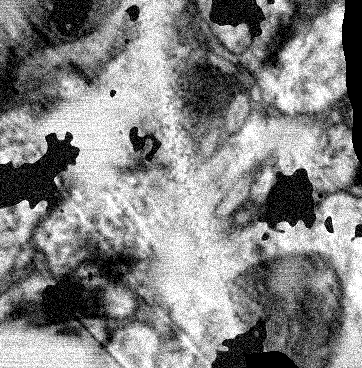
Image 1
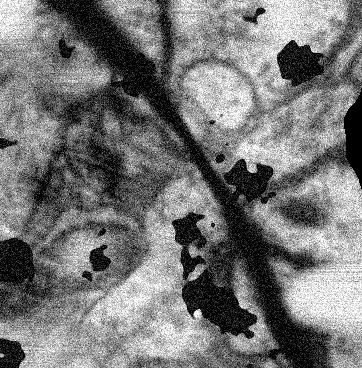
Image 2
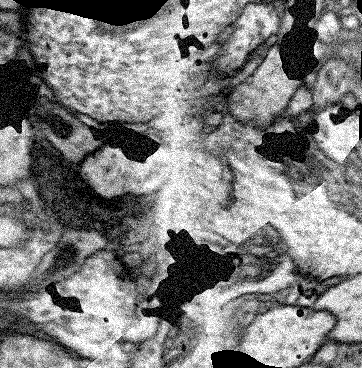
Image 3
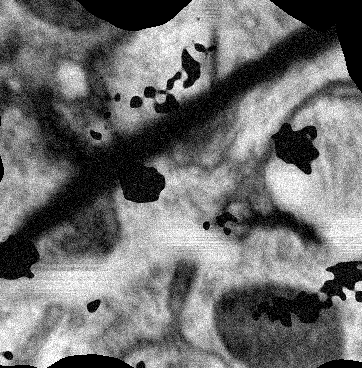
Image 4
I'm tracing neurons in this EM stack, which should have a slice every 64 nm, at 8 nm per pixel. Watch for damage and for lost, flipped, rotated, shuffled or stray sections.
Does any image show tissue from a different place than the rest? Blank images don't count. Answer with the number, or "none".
3

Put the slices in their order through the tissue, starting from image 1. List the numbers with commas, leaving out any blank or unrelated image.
1, 4, 2

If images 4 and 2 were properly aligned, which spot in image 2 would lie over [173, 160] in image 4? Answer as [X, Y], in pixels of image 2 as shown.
[192, 179]

